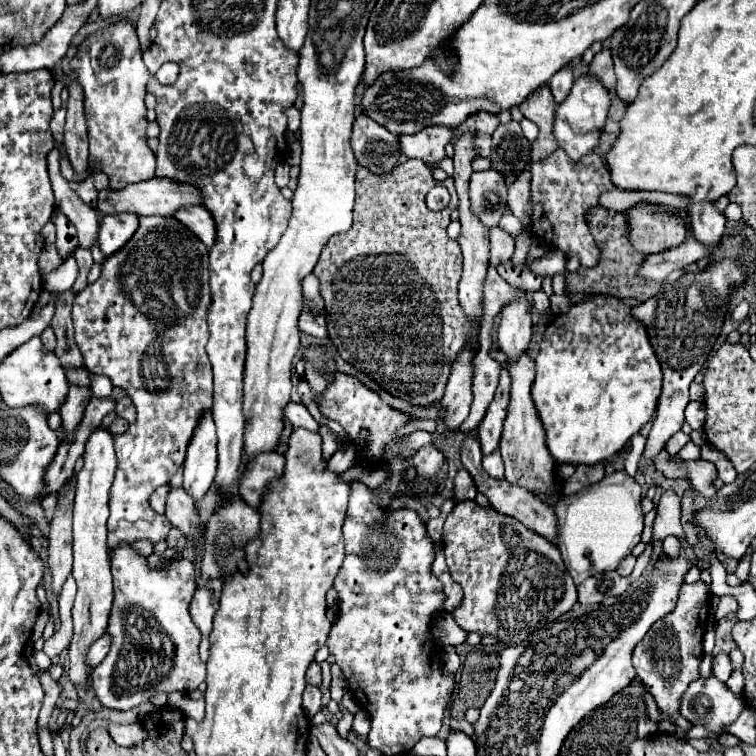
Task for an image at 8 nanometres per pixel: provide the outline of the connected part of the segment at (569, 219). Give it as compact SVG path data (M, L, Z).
M561 149L551 157L531 165L531 235L563 251L567 257L579 257L581 267L595 267L599 261L599 249L589 233L585 221L585 209L599 205L599 197L611 191L613 181L607 165L597 153L589 153L581 161L573 163Z

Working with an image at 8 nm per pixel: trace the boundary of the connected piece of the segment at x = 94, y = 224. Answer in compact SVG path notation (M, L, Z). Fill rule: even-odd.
M59 149L49 151L47 157L47 167L49 167L49 177L55 193L55 205L57 209L69 217L69 221L77 229L77 239L81 247L91 247L97 241L97 229L99 229L99 213L85 205L67 185L67 181L61 175L59 169Z

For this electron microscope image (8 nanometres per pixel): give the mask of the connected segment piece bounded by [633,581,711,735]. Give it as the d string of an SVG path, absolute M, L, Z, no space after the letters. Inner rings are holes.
M697 581L693 585L681 585L681 597L677 601L677 609L669 613L669 617L661 617L661 621L653 623L653 629L637 643L637 649L633 649L633 667L637 671L637 677L645 683L647 691L655 697L655 703L667 719L659 723L659 733L675 735L677 725L671 719L673 715L679 715L681 709L681 697L691 681L699 679L699 665L703 659L703 635L705 627L709 623L709 609L711 609L711 587L703 581Z

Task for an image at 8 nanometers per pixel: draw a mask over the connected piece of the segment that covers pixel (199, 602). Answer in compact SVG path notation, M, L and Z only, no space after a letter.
M197 589L191 601L191 617L203 637L211 635L211 621L219 609L219 599L209 589Z

